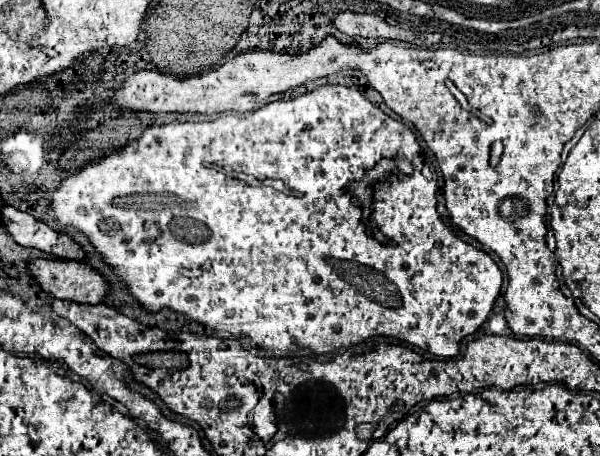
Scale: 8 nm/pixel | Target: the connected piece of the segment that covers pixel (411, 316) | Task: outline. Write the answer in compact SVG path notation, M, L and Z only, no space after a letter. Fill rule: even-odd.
M323 86L323 88L317 88L313 92L299 96L295 100L289 100L289 102L277 100L277 102L265 104L263 108L249 112L245 116L238 117L235 114L227 114L223 118L217 118L210 122L173 122L167 126L157 126L157 128L145 130L139 140L131 142L121 152L107 156L99 164L87 164L79 174L63 178L61 186L51 194L51 208L53 208L53 214L55 214L59 224L75 226L77 230L81 230L83 234L89 236L89 242L103 254L105 262L111 264L119 272L119 276L127 282L129 292L145 308L149 308L153 312L167 306L171 310L183 312L191 320L205 324L207 328L227 330L231 334L249 336L255 346L269 348L269 350L275 350L275 348L297 350L303 346L303 348L309 348L317 354L323 354L323 352L329 352L329 350L339 348L339 346L359 344L361 340L367 340L371 336L391 336L391 338L399 338L407 344L413 344L417 348L429 350L435 356L447 358L447 356L455 356L459 352L459 342L465 336L473 334L487 320L487 316L495 304L495 298L501 290L503 274L487 252L461 240L437 214L437 208L435 208L435 204L437 204L435 202L437 176L433 182L421 174L423 166L421 160L423 158L418 153L418 150L421 150L418 144L415 132L411 128L407 128L403 122L387 116L383 110L373 106L361 92L357 92L353 88L345 88L345 86ZM293 144L305 144L305 182L301 182L301 186L293 186L293 184L297 184L293 180L299 180L299 176L293 174ZM383 156L389 156L389 158L399 156L413 160L413 173L410 176L406 174L401 174L399 178L390 176L387 180L377 182L373 189L373 204L370 207L369 224L371 224L371 228L381 232L385 238L389 238L393 242L393 248L379 244L365 230L365 226L357 226L359 214L355 212L355 208L359 208L359 202L355 198L351 198L351 194L347 192L347 184L361 178L365 170L370 169L373 164L377 164ZM265 178L283 180L291 192L285 194L285 192L279 192L271 186L259 186L258 183L265 182Z

